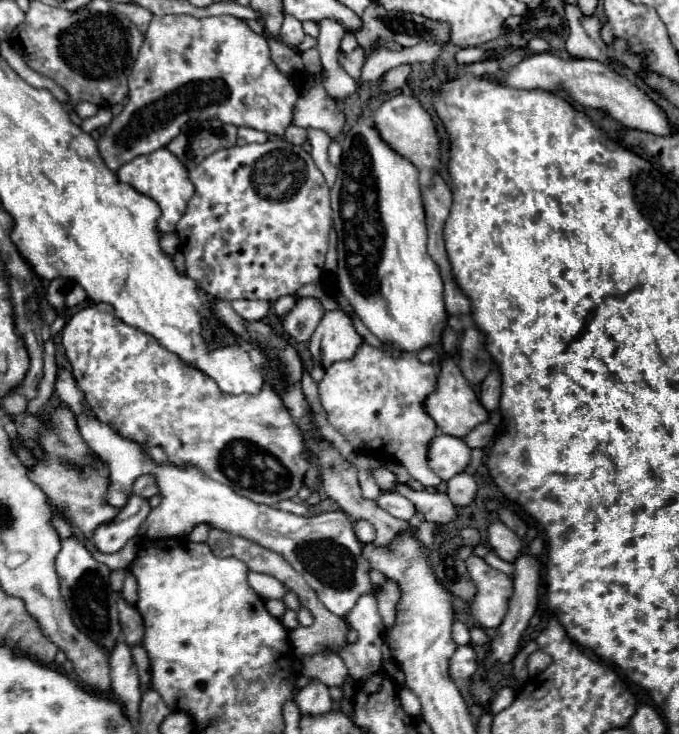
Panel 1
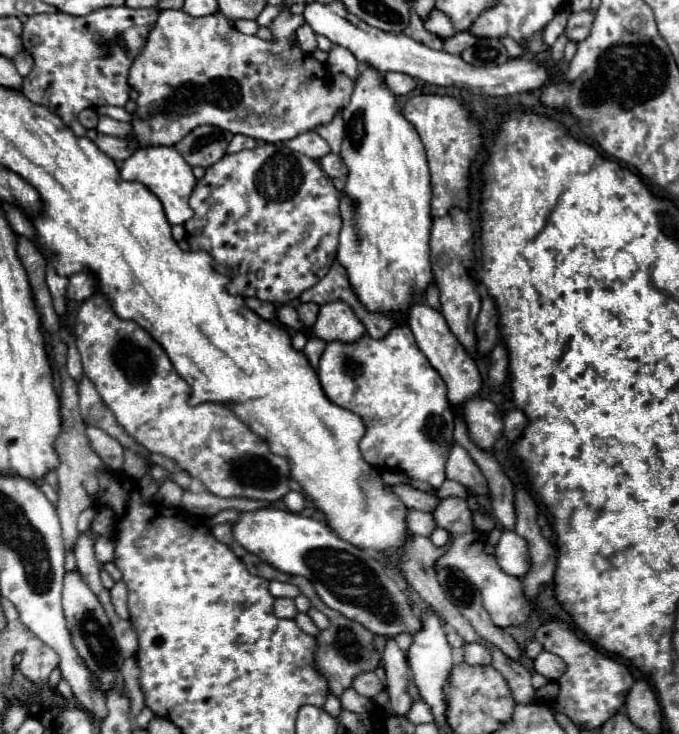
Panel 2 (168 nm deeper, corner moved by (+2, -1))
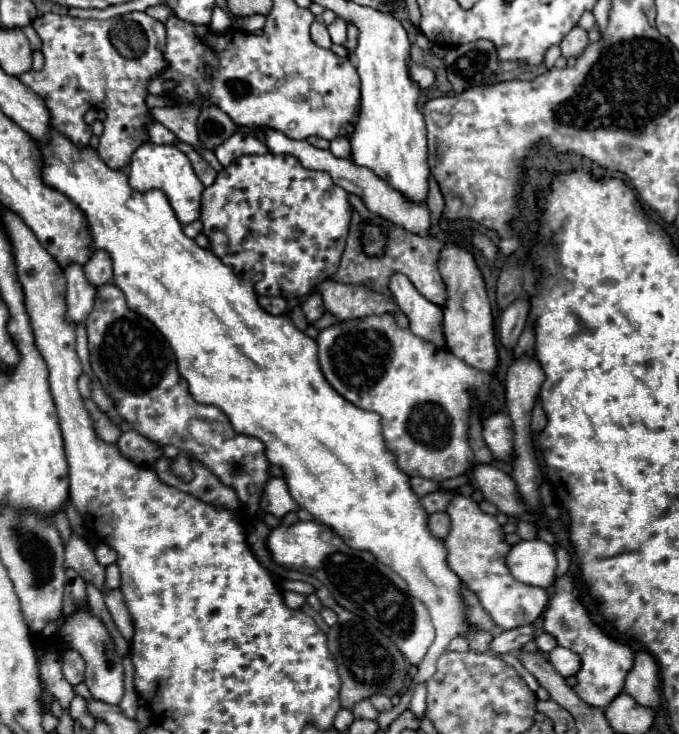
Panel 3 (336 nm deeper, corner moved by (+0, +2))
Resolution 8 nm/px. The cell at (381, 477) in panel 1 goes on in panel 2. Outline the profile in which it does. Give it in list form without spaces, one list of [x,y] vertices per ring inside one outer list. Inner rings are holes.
[[[394,485],[392,491],[396,495],[400,495],[400,499],[404,501],[404,505],[408,509],[418,509],[418,511],[428,511],[430,513],[430,511],[434,511],[440,505],[440,497],[424,493],[424,491],[418,491],[412,485],[404,485],[404,487]]]

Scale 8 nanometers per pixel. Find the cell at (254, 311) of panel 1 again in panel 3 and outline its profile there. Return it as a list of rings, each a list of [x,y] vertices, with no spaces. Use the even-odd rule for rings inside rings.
[[[258,296],[258,304],[266,310],[266,312],[270,312],[270,314],[274,314],[274,316],[278,316],[278,314],[284,314],[284,310],[286,310],[286,300],[284,298],[274,298],[274,296]]]

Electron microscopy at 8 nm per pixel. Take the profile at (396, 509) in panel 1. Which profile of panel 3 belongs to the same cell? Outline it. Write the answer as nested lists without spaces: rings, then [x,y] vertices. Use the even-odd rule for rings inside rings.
[[[434,512],[428,516],[428,530],[436,538],[446,538],[450,532],[450,518],[446,512]]]

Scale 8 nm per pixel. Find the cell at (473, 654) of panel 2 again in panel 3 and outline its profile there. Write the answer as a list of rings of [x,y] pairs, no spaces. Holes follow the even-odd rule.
[[[520,626],[508,632],[502,632],[492,638],[490,642],[490,652],[492,654],[510,654],[518,648],[522,648],[526,642],[534,640],[534,626]]]

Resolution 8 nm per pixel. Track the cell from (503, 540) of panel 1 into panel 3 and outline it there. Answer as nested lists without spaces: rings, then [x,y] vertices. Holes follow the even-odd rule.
[[[538,538],[520,540],[518,544],[514,544],[506,554],[506,564],[512,576],[524,584],[548,588],[554,582],[554,548]]]

